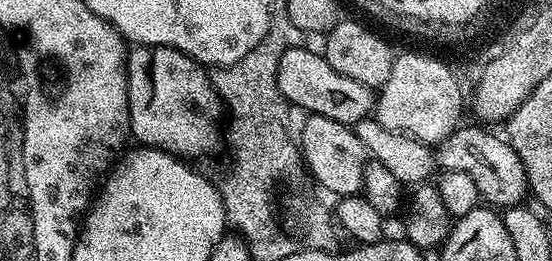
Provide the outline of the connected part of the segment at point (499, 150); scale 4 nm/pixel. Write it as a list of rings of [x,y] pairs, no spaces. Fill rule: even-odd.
[[[460,125],[448,137],[442,139],[436,149],[436,163],[442,171],[455,171],[456,173],[468,173],[472,181],[476,181],[476,189],[479,196],[491,208],[505,209],[517,207],[528,195],[526,170],[520,161],[520,157],[512,149],[509,140],[500,139],[490,133],[489,128],[477,125]]]

